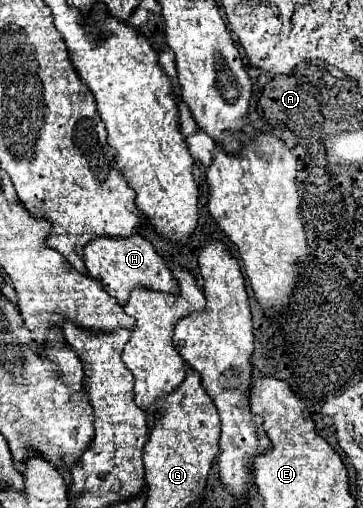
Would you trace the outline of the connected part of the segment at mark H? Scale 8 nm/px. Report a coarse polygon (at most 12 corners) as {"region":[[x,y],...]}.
{"region":[[135,232],[83,250],[91,276],[123,306],[137,286],[177,292],[153,244]]}

